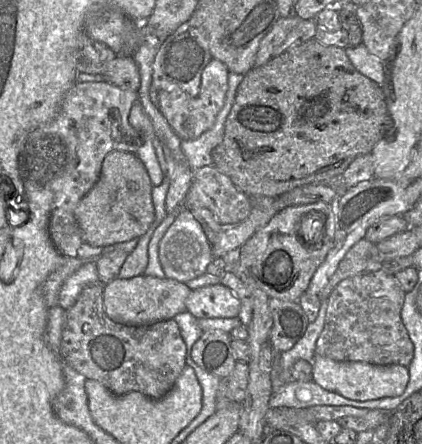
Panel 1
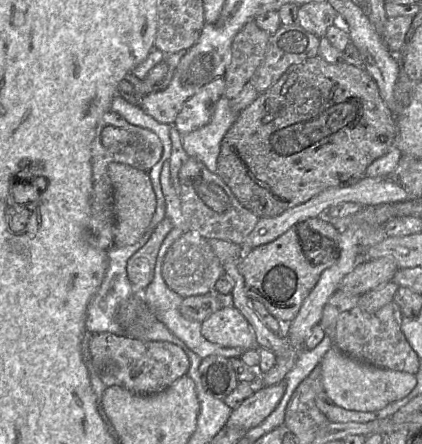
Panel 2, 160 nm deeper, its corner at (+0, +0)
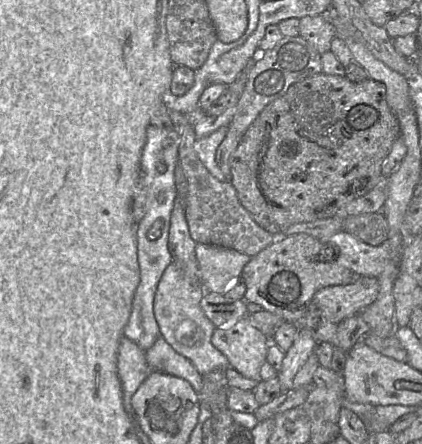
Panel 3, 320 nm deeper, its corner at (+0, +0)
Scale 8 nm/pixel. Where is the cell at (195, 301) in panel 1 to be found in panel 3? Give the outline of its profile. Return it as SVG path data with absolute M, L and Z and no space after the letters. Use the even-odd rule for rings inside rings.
M247 316L216 327L211 343L227 358L229 366L246 378L261 381L260 368L266 362L271 340L253 326Z

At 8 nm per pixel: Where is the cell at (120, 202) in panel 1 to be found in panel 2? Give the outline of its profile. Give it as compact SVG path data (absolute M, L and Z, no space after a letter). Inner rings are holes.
M120 162L110 163L108 173L114 191L115 227L113 246L132 245L143 236L156 210L156 195L149 173Z

